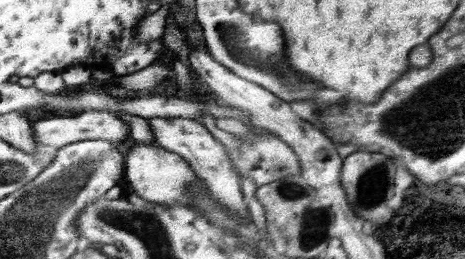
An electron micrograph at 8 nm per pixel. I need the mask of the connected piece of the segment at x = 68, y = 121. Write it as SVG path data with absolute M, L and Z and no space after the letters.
M81 110L78 113L64 114L62 116L50 117L50 119L40 119L32 125L33 136L38 145L49 145L58 150L74 142L81 142L89 139L103 139L111 141L115 146L130 141L128 137L129 125L120 119L116 112L106 110Z

